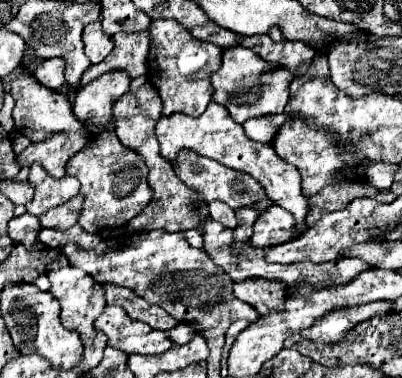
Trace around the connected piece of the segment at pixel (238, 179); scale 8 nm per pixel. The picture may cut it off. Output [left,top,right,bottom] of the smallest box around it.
[172,149,272,211]

